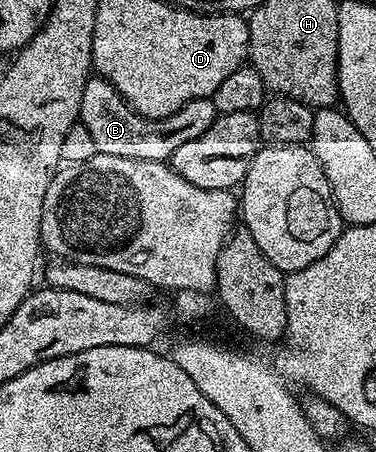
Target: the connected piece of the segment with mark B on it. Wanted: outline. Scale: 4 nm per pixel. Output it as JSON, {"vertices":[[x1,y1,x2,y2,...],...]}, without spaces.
{"vertices":[[95,74,85,82,85,94,81,94,78,123,89,130,100,156,120,156,134,160,170,161,173,150,184,142,201,138,209,126,213,126,217,113,214,99,194,100,185,105,177,114,164,120,150,120,138,116,117,94,117,90,102,76]]}

